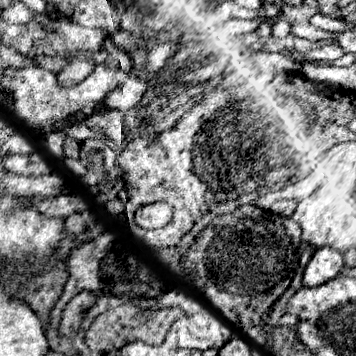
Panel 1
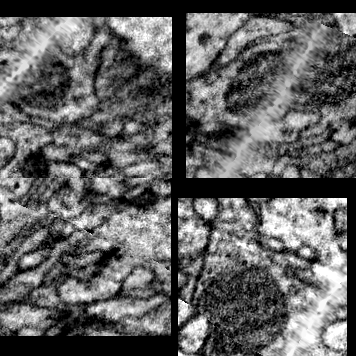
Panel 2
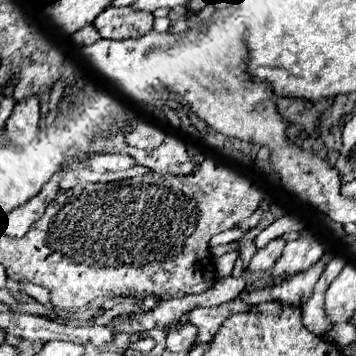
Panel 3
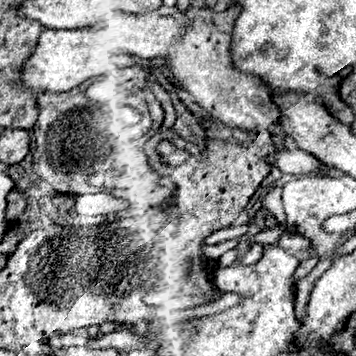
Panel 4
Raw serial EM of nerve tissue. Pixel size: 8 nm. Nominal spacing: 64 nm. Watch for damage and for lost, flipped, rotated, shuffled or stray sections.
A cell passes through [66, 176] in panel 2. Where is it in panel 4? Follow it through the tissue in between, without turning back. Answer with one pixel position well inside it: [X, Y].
[298, 162]

